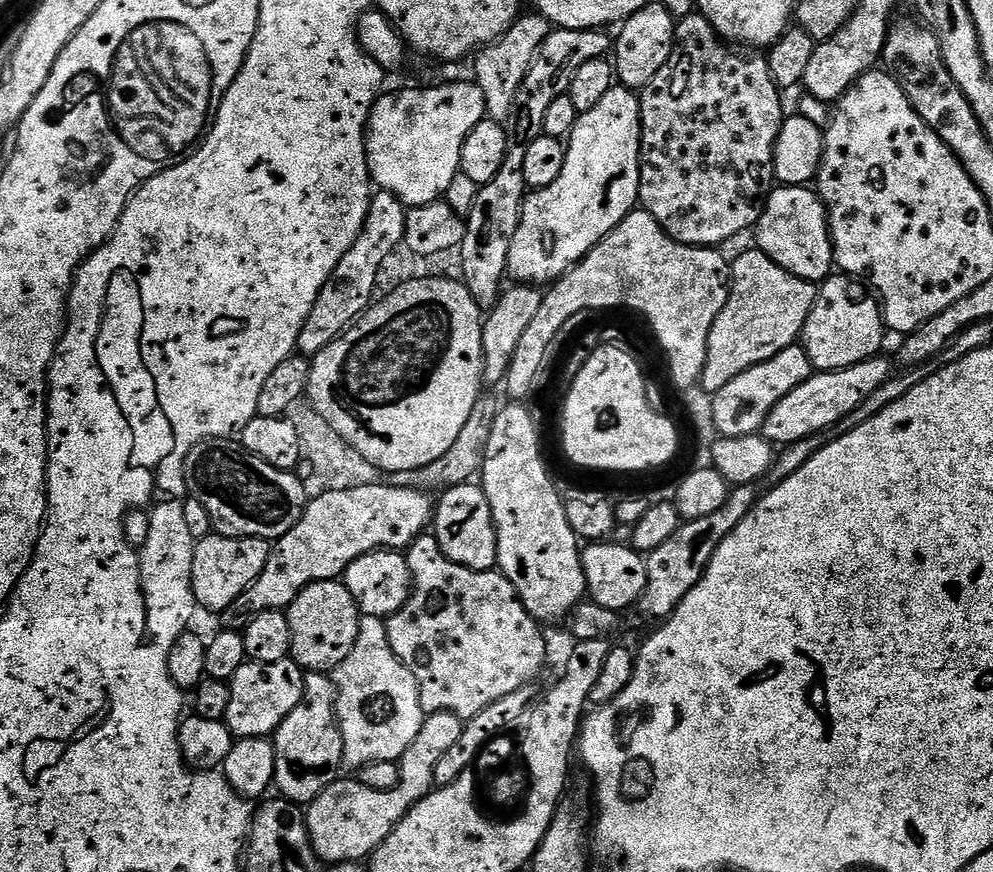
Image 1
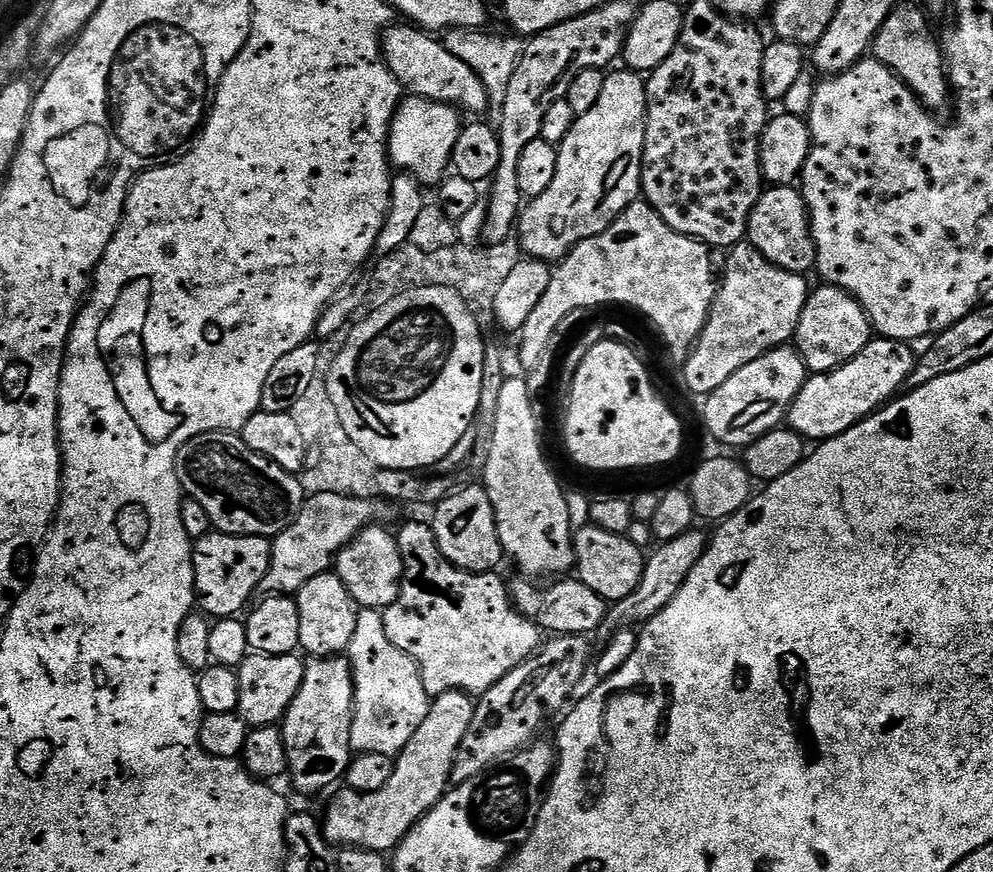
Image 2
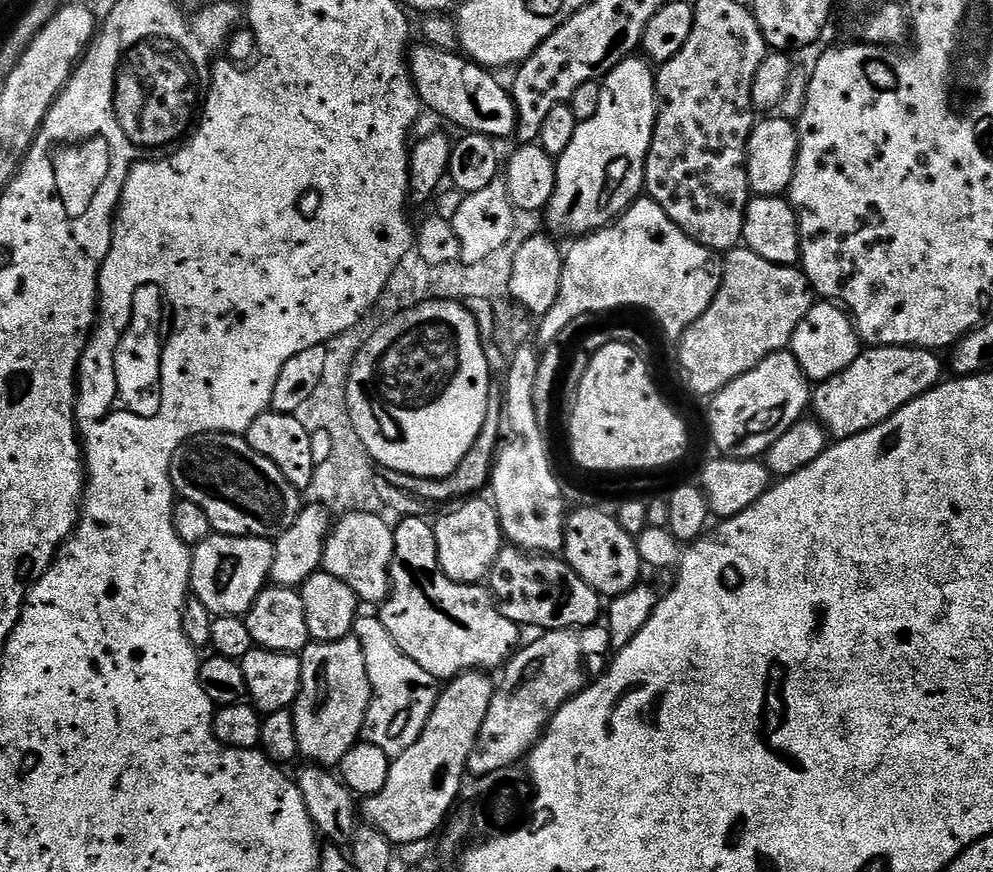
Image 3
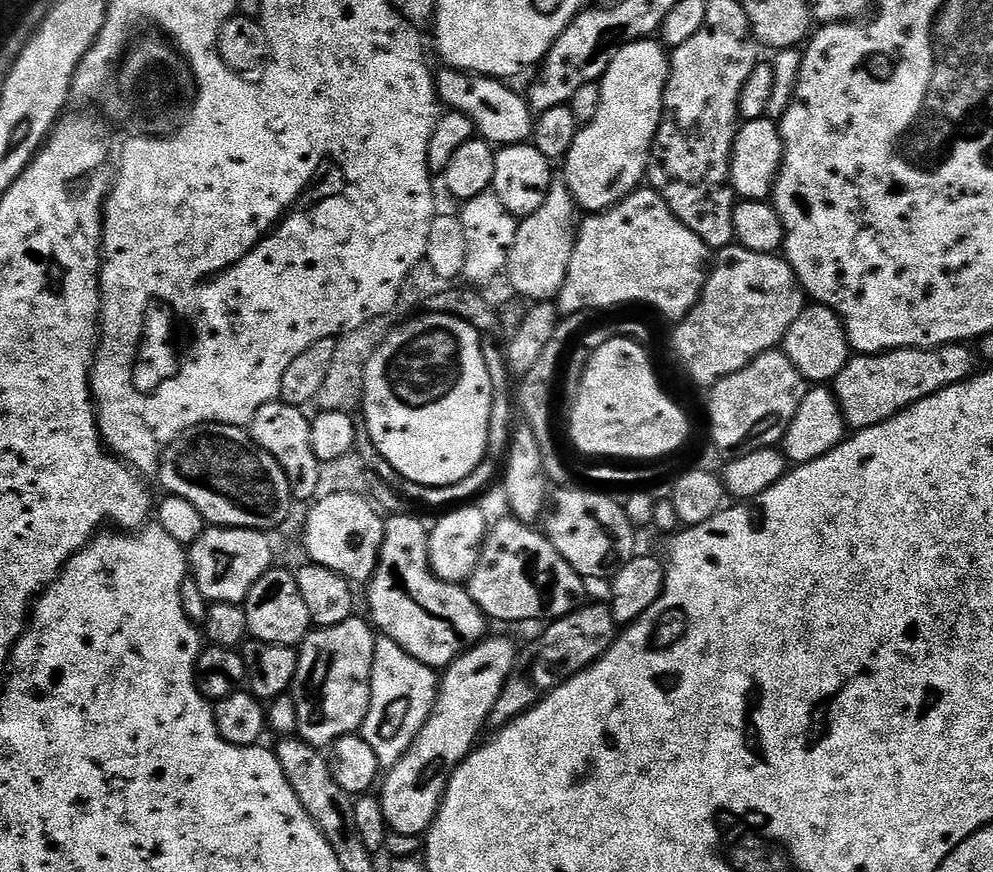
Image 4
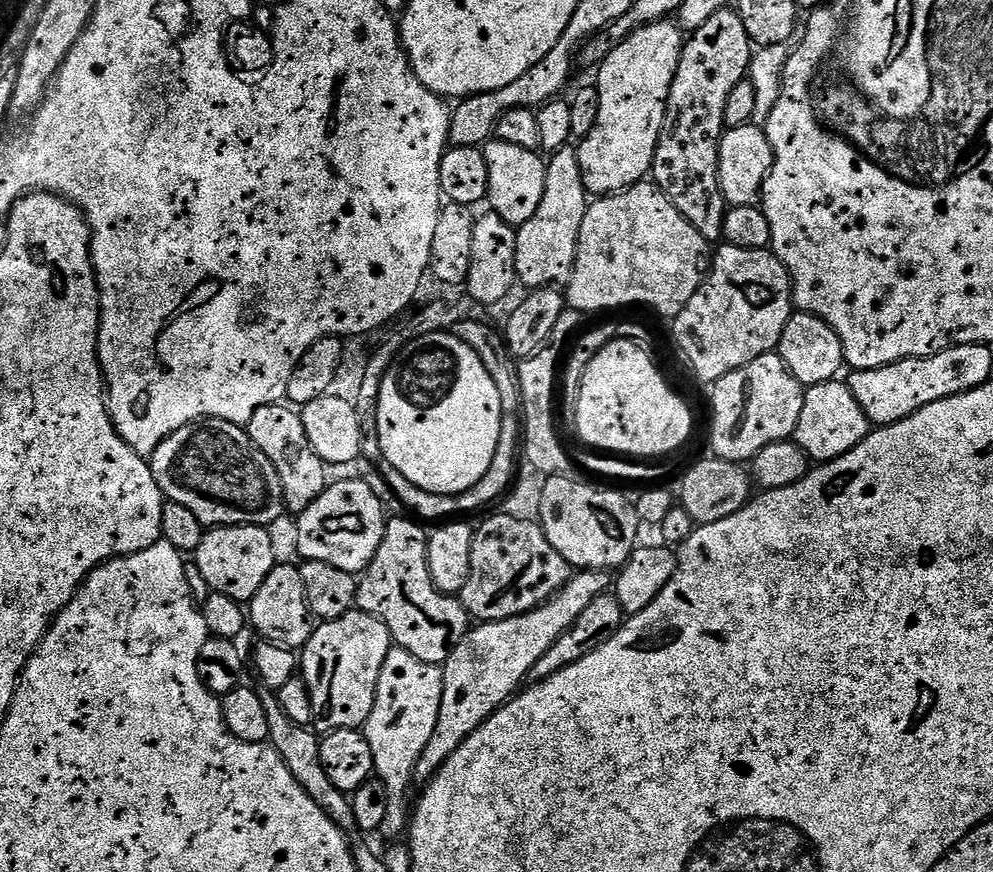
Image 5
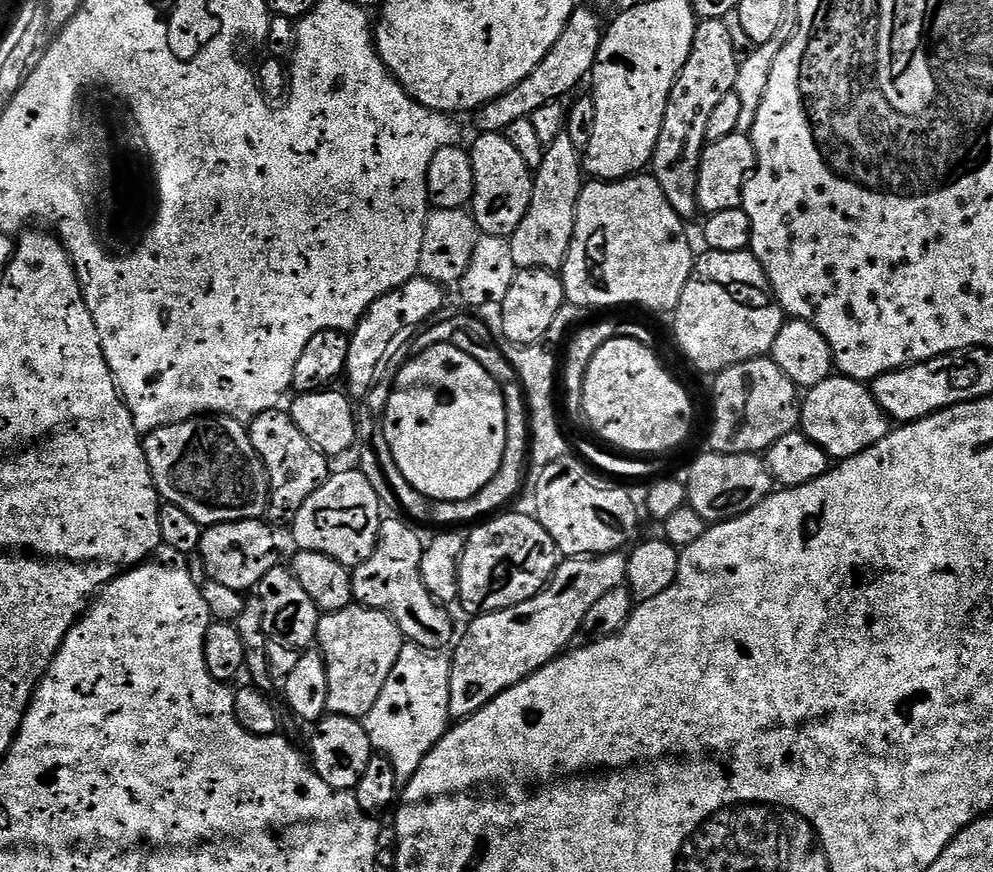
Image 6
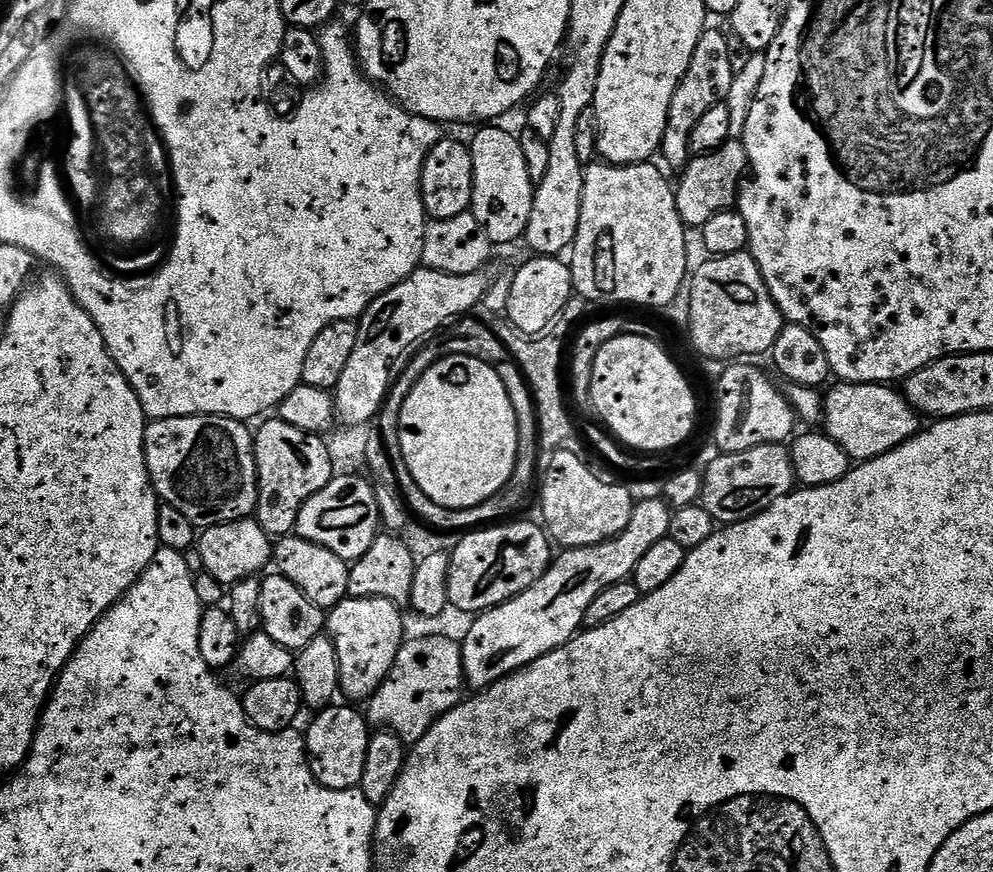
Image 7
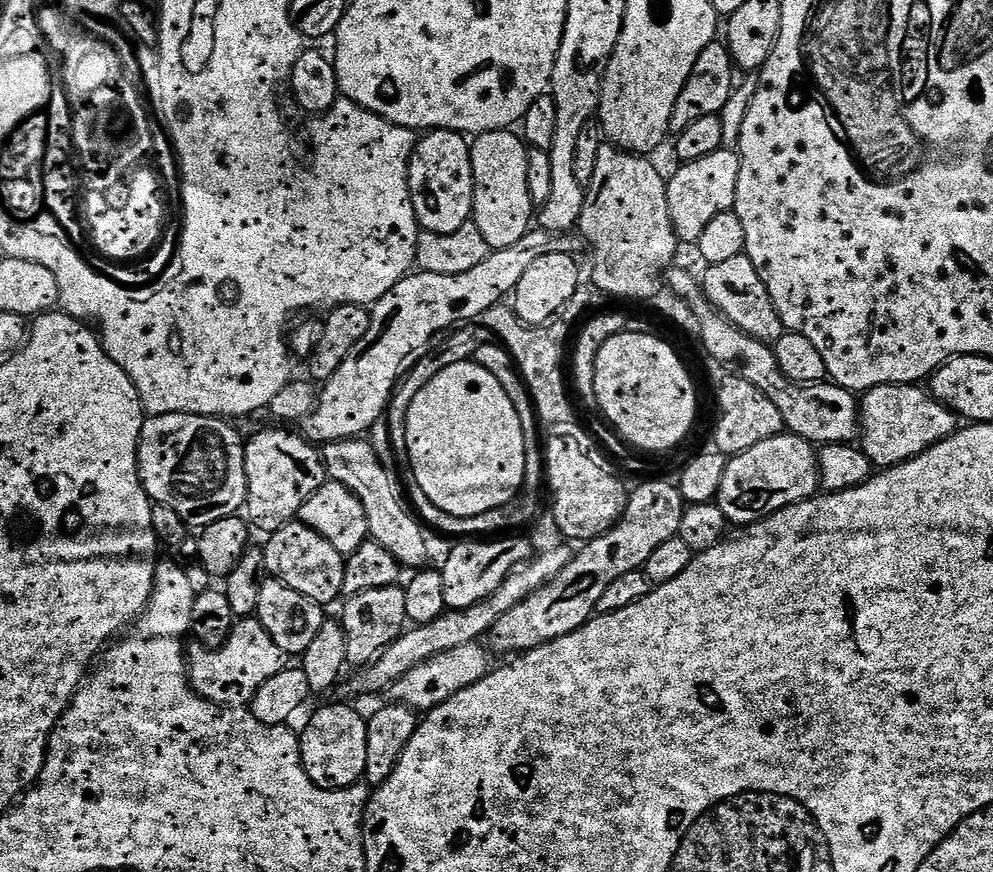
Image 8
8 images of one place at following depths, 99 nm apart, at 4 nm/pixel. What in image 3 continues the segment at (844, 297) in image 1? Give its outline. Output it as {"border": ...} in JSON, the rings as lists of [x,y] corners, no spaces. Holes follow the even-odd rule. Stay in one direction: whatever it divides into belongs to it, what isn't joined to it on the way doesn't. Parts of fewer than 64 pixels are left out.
{"border":[[[816,302],[804,315],[802,322],[798,322],[790,351],[809,381],[819,382],[849,368],[854,358],[861,354],[862,341],[851,315],[839,303]]]}

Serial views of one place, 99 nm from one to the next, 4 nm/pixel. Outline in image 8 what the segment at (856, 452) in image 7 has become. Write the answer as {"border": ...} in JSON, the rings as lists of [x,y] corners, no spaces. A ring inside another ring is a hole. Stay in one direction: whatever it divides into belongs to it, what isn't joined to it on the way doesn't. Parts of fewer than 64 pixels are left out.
{"border":[[[887,384],[863,393],[860,405],[859,443],[877,469],[893,468],[922,454],[939,440],[955,434],[956,413],[940,404],[931,391],[915,384]]]}

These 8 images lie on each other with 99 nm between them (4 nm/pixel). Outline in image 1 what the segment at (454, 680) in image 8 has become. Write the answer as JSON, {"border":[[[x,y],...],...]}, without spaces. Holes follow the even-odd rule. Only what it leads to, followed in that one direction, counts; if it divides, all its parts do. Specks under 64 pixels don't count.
{"border":[[[379,616],[360,617],[358,638],[354,642],[354,650],[346,654],[346,658],[334,669],[336,685],[336,721],[342,734],[342,750],[345,765],[350,769],[359,770],[365,764],[399,761],[404,751],[411,746],[414,738],[424,725],[426,713],[420,705],[420,687],[412,671],[394,654],[388,641],[388,625]]]}

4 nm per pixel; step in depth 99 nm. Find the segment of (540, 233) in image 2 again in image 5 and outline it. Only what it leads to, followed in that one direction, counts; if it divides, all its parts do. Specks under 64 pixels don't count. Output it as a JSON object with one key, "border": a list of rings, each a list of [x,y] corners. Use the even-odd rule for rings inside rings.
{"border":[[[671,19],[657,20],[655,24],[644,24],[641,28],[634,29],[598,66],[600,77],[594,80],[594,86],[600,95],[598,122],[594,130],[590,130],[588,137],[579,141],[576,148],[584,190],[593,197],[623,192],[625,188],[641,183],[651,173],[658,138],[664,125],[664,111],[668,105],[670,86],[678,70],[684,42],[681,29]]]}

